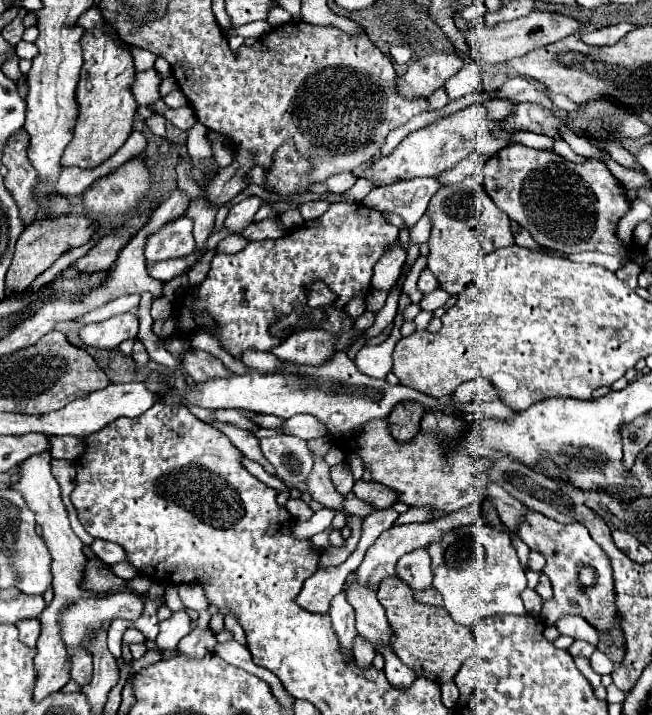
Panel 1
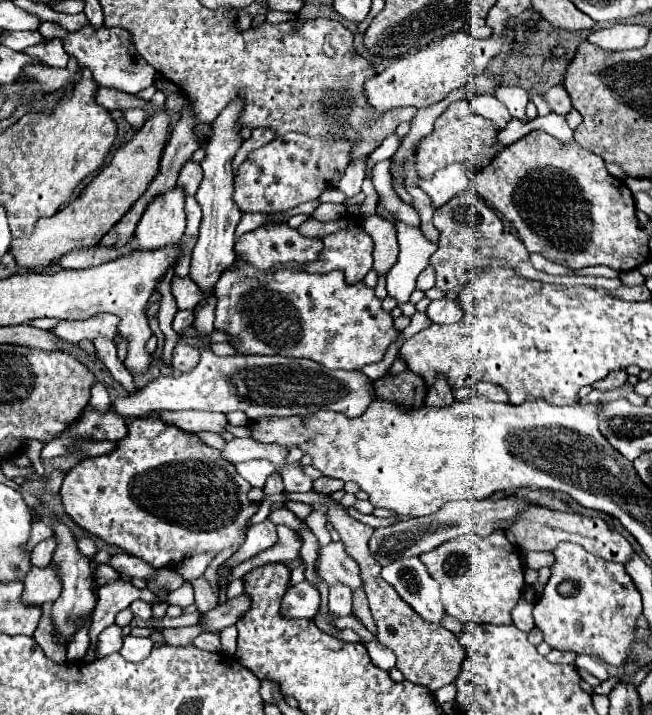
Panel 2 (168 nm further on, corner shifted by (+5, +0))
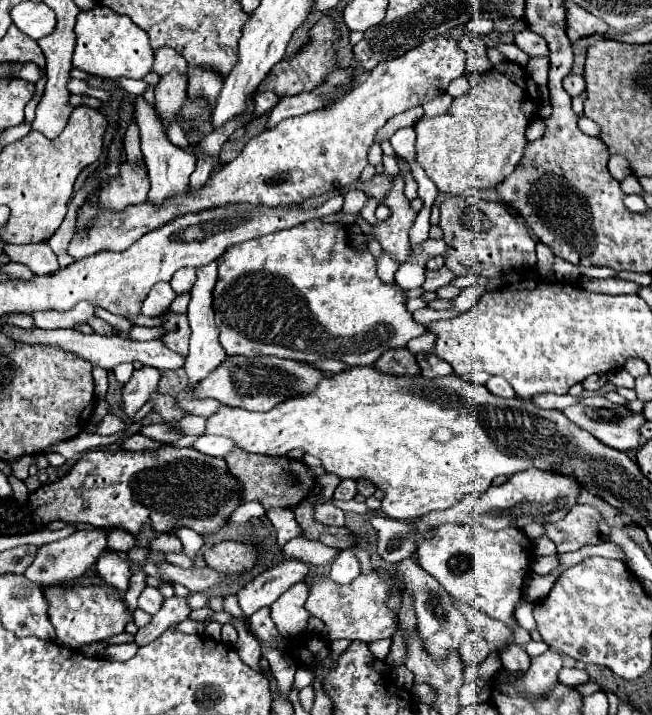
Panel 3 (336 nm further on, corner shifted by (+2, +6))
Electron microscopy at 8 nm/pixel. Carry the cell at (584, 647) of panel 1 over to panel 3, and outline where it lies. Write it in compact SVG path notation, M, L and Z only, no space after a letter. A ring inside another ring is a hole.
M545 651L539 657L531 659L531 667L523 675L525 693L529 697L541 697L541 693L549 693L557 683L557 673L561 669L561 655L555 651Z

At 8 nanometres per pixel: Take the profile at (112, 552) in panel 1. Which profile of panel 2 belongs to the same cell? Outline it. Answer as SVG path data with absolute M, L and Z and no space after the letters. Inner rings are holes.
M116 553L110 557L110 567L114 567L116 571L136 577L136 579L148 579L156 569L150 567L148 563L144 563L142 559L128 555L128 553Z

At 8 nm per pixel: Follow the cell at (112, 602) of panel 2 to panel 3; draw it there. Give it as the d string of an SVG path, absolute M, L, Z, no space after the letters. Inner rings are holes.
M105 551L105 555L99 557L97 561L97 571L99 575L113 587L117 587L119 591L127 591L129 587L129 577L131 577L131 571L129 571L129 565L127 561L123 561L115 551Z

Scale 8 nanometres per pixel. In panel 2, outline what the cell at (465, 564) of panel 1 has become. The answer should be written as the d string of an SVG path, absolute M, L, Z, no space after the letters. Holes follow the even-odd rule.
M502 531L488 537L462 535L420 555L428 573L440 583L440 599L446 613L466 623L494 623L510 625L512 609L524 589L524 565L520 549L514 547Z

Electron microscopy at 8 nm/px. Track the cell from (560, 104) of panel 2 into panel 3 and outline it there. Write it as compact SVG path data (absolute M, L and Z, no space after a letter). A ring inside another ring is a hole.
M567 75L567 77L563 79L563 89L565 89L571 97L583 93L583 91L585 91L585 79L583 79L583 75Z

